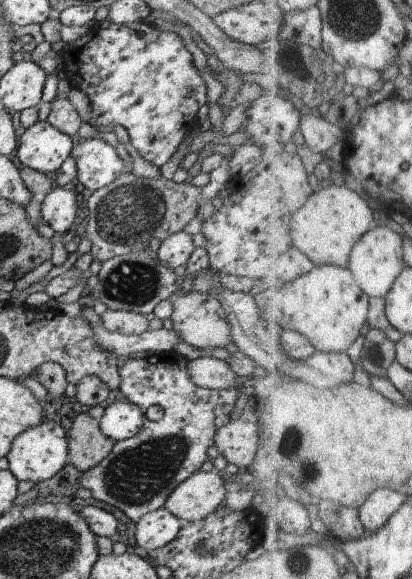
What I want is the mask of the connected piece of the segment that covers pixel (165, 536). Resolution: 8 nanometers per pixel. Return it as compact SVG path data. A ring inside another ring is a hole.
M164 506L149 511L136 522L136 546L141 546L147 551L161 548L177 536L180 526L181 520Z

